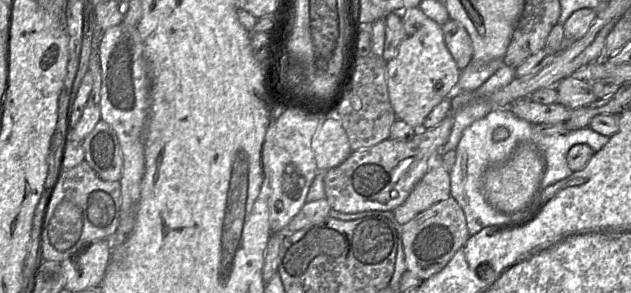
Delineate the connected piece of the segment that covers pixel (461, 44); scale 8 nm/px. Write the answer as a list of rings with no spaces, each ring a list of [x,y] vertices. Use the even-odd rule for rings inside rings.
[[[449,19],[442,26],[445,45],[460,70],[463,70],[472,60],[473,46],[471,38],[464,26]]]

